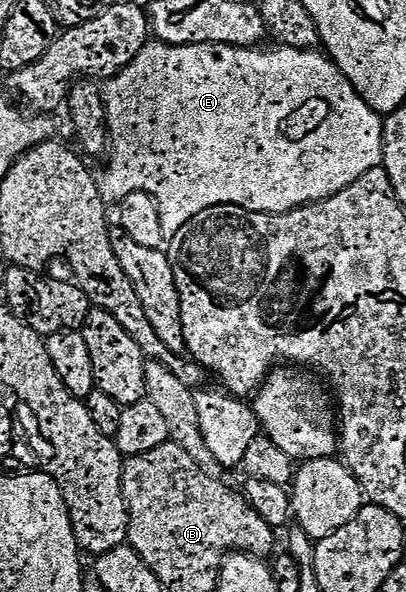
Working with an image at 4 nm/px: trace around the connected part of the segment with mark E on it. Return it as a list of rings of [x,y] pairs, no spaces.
[[[148,42],[140,50],[140,54],[130,56],[128,62],[130,65],[119,67],[115,76],[109,77],[105,81],[104,87],[101,89],[102,101],[106,103],[106,126],[108,129],[108,161],[110,160],[110,169],[106,172],[106,177],[100,180],[100,193],[103,201],[121,202],[128,194],[136,194],[137,192],[147,192],[153,198],[158,210],[160,212],[160,230],[162,231],[163,241],[169,240],[177,234],[180,226],[184,226],[194,216],[199,216],[204,210],[215,208],[221,204],[231,204],[232,206],[240,206],[246,212],[291,212],[293,208],[300,208],[307,204],[315,204],[317,200],[324,200],[326,197],[336,194],[347,188],[350,183],[356,178],[360,178],[368,170],[379,167],[382,162],[382,126],[384,123],[383,117],[375,112],[364,102],[364,98],[358,96],[356,91],[350,84],[350,79],[343,74],[341,70],[334,65],[334,61],[330,59],[329,55],[323,54],[318,50],[307,50],[304,48],[283,48],[281,46],[274,46],[271,52],[261,52],[261,47],[255,46],[253,48],[238,48],[235,44],[163,44],[161,42]]]

